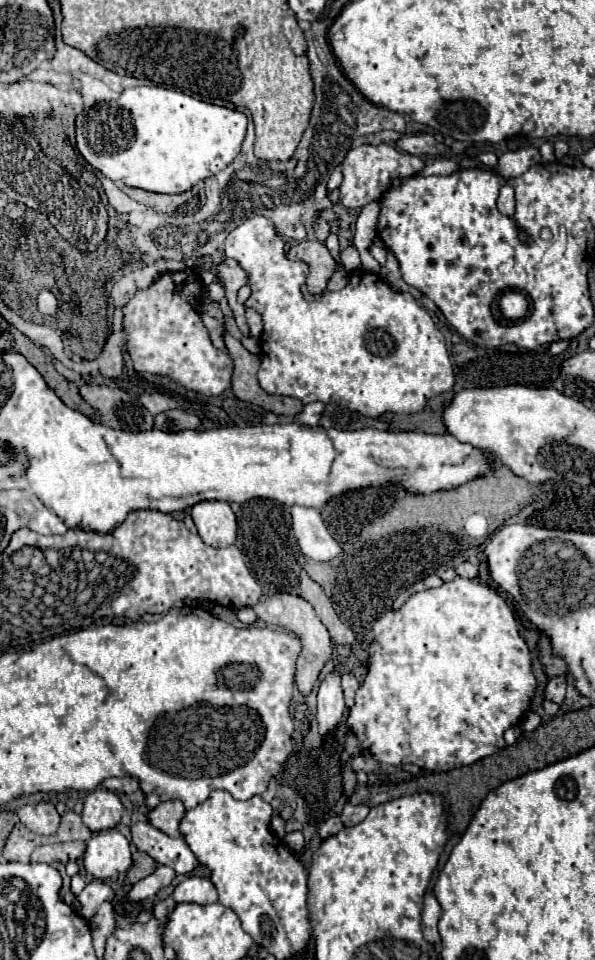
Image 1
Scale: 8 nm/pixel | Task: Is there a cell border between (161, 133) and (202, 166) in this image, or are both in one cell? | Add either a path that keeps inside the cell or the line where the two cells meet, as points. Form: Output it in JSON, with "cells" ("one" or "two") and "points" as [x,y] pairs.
{"cells":"one","points":[[183,149]]}

